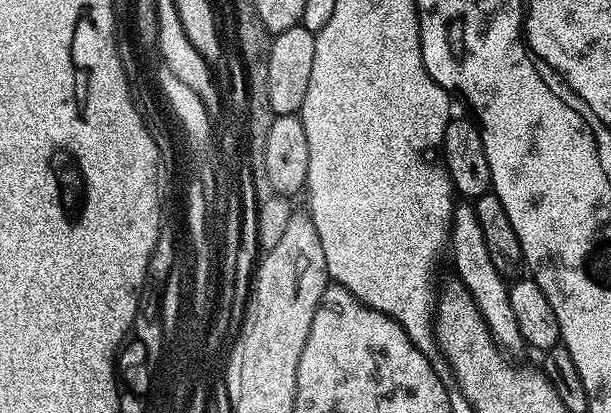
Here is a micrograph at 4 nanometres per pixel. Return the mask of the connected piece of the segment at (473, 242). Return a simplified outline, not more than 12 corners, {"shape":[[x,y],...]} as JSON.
{"shape":[[457,205],[450,231],[455,275],[493,338],[525,340],[509,283],[490,261],[475,205]]}

